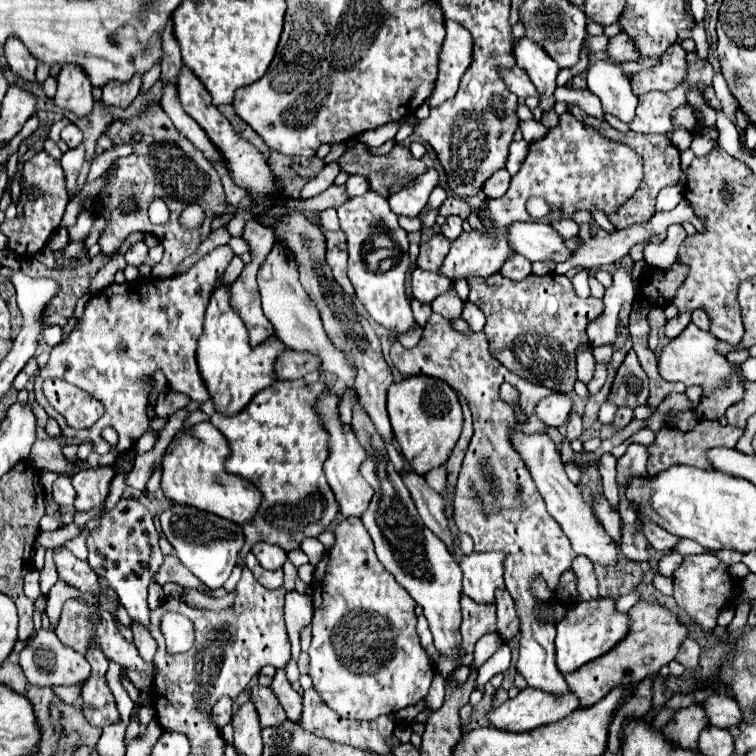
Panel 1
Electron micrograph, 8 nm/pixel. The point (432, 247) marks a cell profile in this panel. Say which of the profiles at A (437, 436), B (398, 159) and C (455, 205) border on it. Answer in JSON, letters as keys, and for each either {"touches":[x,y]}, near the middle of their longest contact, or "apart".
{"A":"apart","B":"apart","C":"apart"}

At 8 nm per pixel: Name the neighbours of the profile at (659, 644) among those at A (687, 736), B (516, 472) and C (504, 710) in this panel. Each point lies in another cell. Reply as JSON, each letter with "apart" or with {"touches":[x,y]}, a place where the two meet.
{"A":"apart","B":{"touches":[567,684]},"C":{"touches":[576,697]}}

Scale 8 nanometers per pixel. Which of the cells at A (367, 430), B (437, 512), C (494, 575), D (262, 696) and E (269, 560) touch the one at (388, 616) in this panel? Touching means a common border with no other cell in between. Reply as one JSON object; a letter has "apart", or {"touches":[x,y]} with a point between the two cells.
{"A":{"touches":[383,564]},"B":"apart","C":"apart","D":"apart","E":"apart"}

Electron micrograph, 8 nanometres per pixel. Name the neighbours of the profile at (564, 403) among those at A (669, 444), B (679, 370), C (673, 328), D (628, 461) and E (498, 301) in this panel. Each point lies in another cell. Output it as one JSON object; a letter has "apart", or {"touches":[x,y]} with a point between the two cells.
{"A":"apart","B":"apart","C":"apart","D":"apart","E":{"touches":[563,393]}}

